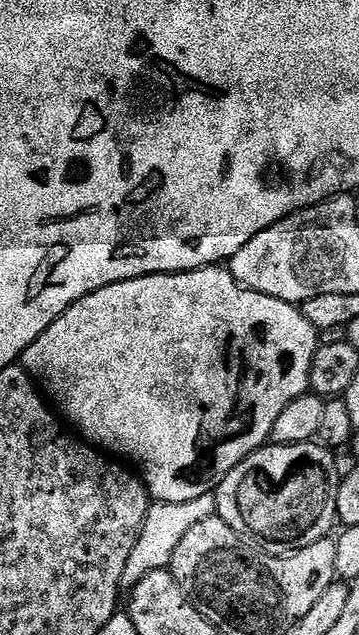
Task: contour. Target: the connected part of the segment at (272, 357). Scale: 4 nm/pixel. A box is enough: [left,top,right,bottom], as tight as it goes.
[21,266,320,504]

